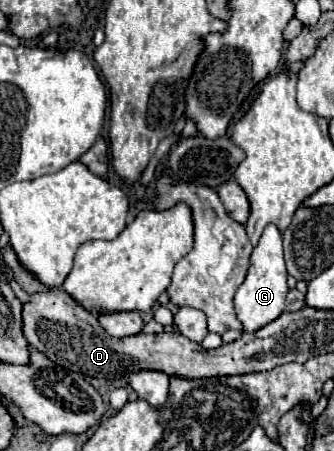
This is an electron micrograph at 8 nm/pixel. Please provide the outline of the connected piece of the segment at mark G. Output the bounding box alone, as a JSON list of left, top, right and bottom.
[235,225,289,333]

